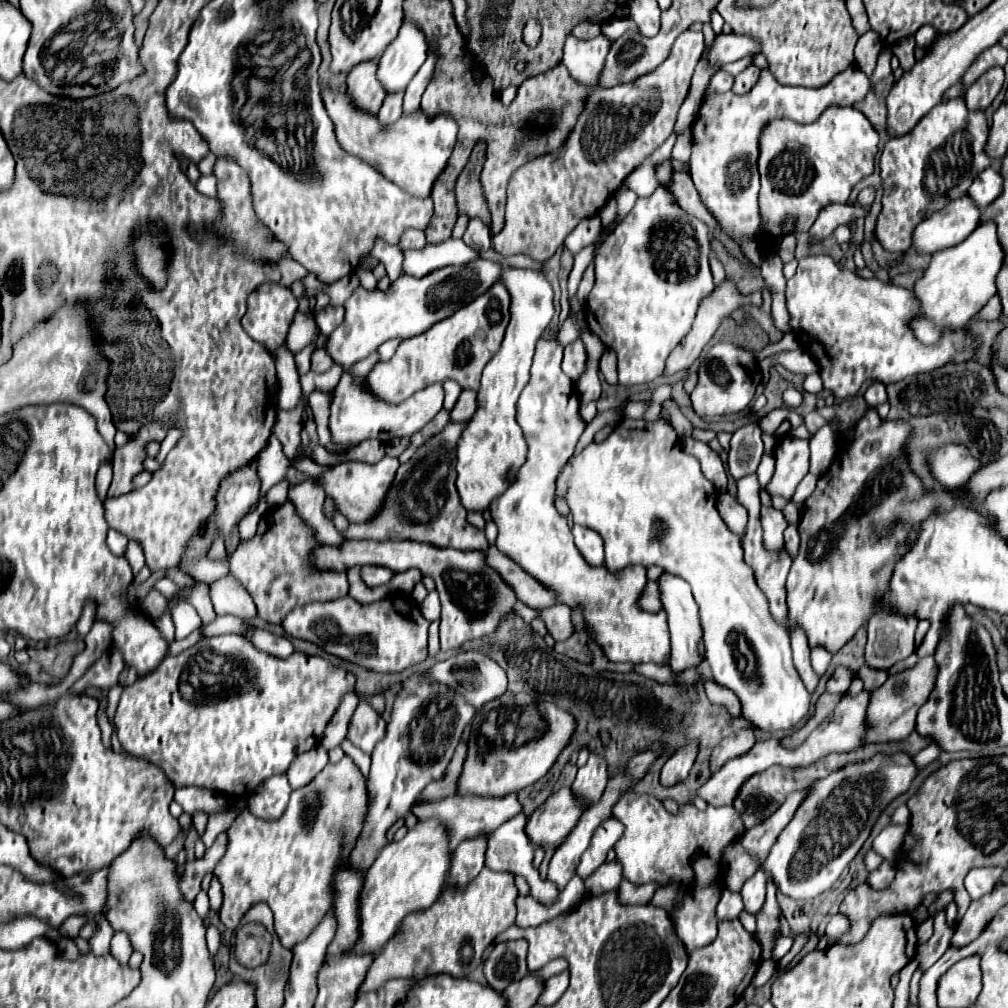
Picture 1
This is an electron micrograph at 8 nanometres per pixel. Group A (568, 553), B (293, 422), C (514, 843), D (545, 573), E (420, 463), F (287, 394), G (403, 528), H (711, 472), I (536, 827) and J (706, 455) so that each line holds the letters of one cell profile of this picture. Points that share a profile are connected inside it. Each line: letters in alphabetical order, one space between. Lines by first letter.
A D
B
C
E G
F
H J
I

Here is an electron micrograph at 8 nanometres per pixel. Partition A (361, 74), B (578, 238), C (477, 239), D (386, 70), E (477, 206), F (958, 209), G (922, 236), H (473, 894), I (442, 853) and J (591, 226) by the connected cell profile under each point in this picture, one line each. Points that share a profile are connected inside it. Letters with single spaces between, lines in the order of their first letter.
A
B J
C
D
E
F G
H
I

